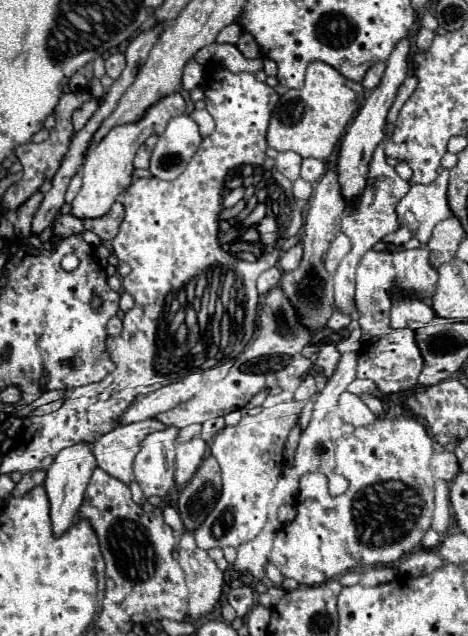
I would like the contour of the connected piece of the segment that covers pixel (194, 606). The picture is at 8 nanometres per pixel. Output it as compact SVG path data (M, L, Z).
M185 532L181 538L179 556L181 566L193 574L189 580L189 616L199 620L211 614L219 604L225 576L209 558L209 554L195 544L191 532Z

